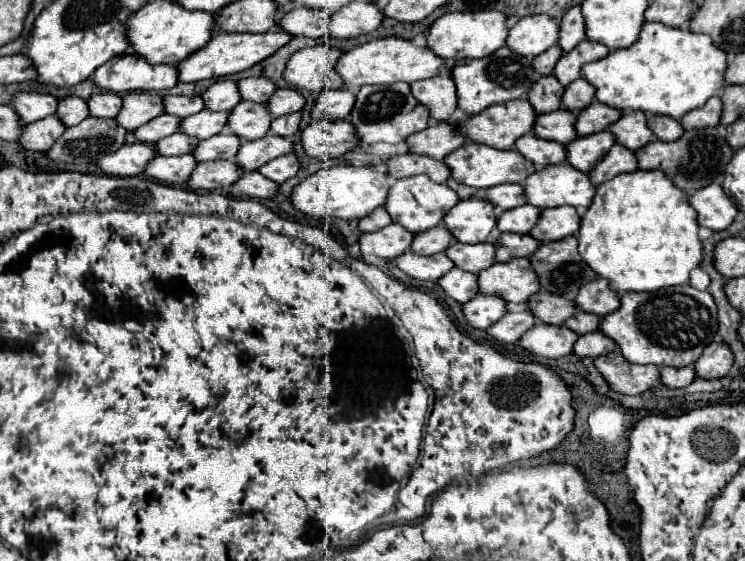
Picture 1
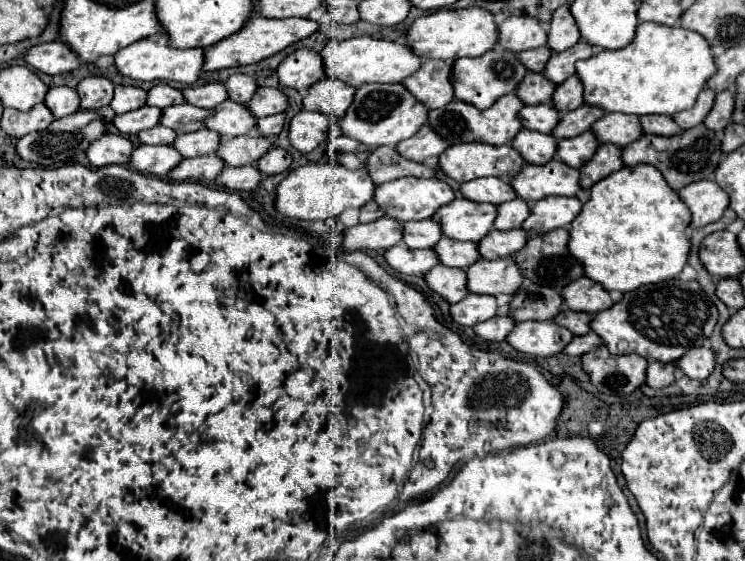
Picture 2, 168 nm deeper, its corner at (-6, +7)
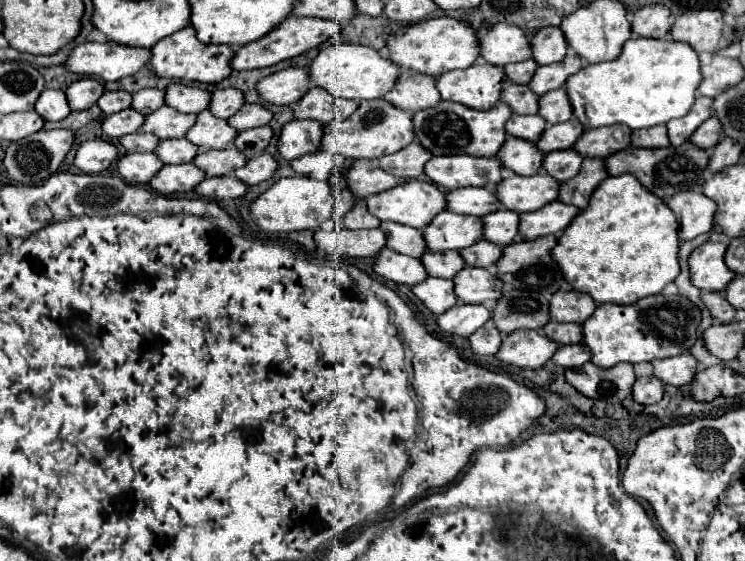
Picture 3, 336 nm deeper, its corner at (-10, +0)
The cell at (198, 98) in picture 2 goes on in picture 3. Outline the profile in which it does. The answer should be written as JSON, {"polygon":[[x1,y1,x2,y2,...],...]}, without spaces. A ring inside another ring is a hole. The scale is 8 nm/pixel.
{"polygon":[[171,82,165,88,165,104,169,108,175,108,177,112,199,114,199,112,207,110,209,100,211,100,211,94,207,90,201,90,195,86]]}

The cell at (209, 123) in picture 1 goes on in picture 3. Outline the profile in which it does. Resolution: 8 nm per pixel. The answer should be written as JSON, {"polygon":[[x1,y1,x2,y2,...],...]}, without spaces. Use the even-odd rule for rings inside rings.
{"polygon":[[161,106,145,116,141,130,155,134,159,140,183,138,187,134,187,128,191,128,191,124,195,124,195,114,181,114,175,112,173,108]]}

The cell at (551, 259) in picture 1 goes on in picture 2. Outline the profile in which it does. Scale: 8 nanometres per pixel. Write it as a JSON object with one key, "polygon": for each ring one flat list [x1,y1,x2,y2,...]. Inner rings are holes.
{"polygon":[[555,229,551,233,537,235,537,237,529,239,527,245,519,253,515,253,515,261,523,269,523,275,527,279,531,279,537,285,551,285,551,289,557,289,561,293,563,287,567,287,571,281,585,275,583,265,569,253,567,243,569,243,567,229]]}

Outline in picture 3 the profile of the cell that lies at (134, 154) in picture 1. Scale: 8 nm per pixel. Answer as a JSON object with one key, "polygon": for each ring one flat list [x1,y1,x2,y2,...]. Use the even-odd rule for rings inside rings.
{"polygon":[[87,140,77,148,73,164,85,174,97,174,111,166,117,158,117,148,103,140]]}

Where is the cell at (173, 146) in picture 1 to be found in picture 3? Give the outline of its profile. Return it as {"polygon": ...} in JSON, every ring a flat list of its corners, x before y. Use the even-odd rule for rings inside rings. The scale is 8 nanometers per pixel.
{"polygon":[[135,132,135,134,127,134,119,138,119,144,127,150,127,152,153,152,157,146,157,136,151,134,143,134,143,132]]}

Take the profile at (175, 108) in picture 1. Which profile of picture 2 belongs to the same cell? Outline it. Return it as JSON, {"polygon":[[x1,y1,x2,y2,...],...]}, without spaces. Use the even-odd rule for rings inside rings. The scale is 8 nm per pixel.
{"polygon":[[159,83,153,89,149,89,149,93,147,93,147,105,155,105,159,109,179,105,179,103,185,103,183,91,171,87,167,83]]}

